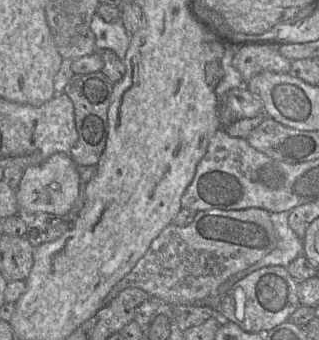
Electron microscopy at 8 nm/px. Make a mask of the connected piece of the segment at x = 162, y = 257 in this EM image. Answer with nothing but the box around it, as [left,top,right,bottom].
[103,207,279,306]

